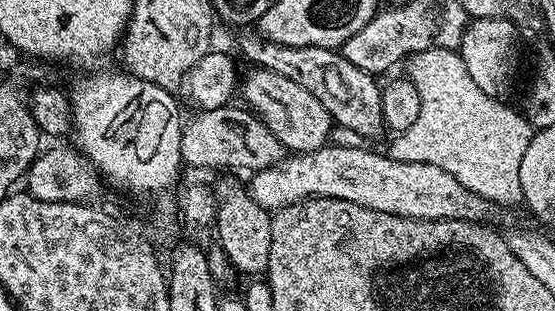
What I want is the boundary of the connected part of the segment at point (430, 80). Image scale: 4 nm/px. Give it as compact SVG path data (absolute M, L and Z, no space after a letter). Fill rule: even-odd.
M423 50L408 57L408 64L407 78L419 90L419 115L405 132L392 137L387 147L390 158L439 166L495 206L520 205L523 186L519 186L519 165L533 137L533 125L518 109L508 108L501 98L483 94L475 86L460 51Z

